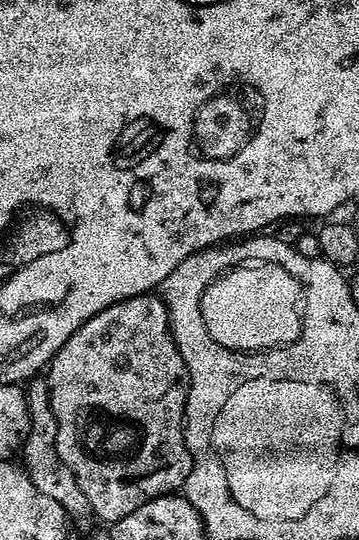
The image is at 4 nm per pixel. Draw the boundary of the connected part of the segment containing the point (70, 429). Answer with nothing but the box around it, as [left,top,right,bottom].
[47,292,191,524]

